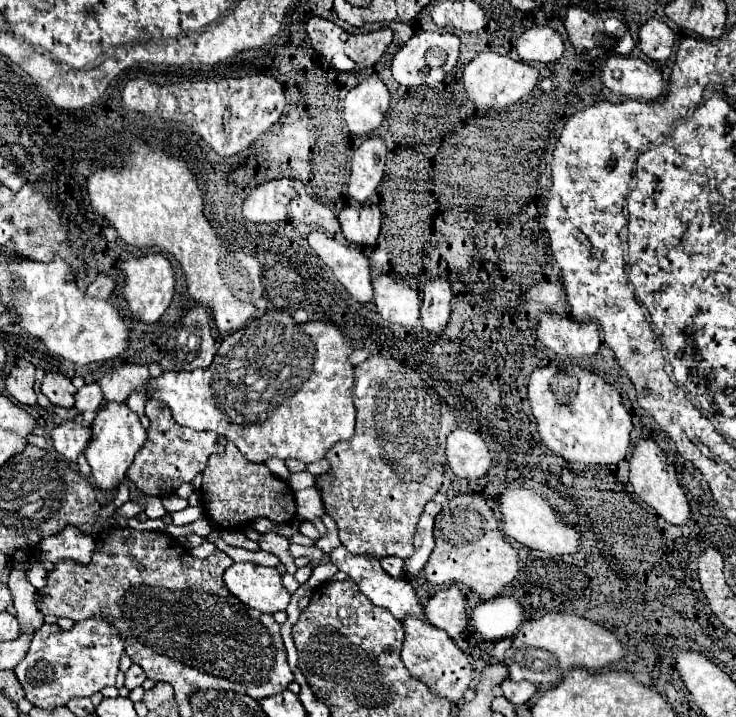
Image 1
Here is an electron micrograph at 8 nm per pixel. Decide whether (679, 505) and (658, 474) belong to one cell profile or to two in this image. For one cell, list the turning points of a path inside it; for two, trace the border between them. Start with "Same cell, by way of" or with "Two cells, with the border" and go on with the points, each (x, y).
Same cell, by way of (671, 489)

